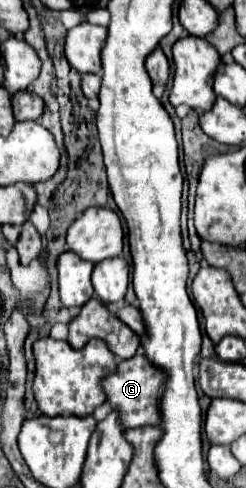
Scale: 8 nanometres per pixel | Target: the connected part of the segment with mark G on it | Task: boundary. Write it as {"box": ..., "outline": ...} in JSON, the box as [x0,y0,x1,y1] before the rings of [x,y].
{"box":[103,355,165,427],"outline":[[[135,355],[117,365],[117,371],[103,381],[103,389],[107,393],[107,401],[111,407],[119,409],[125,427],[141,427],[141,425],[161,425],[159,415],[159,399],[165,385],[165,371],[159,371],[145,355]]]}

